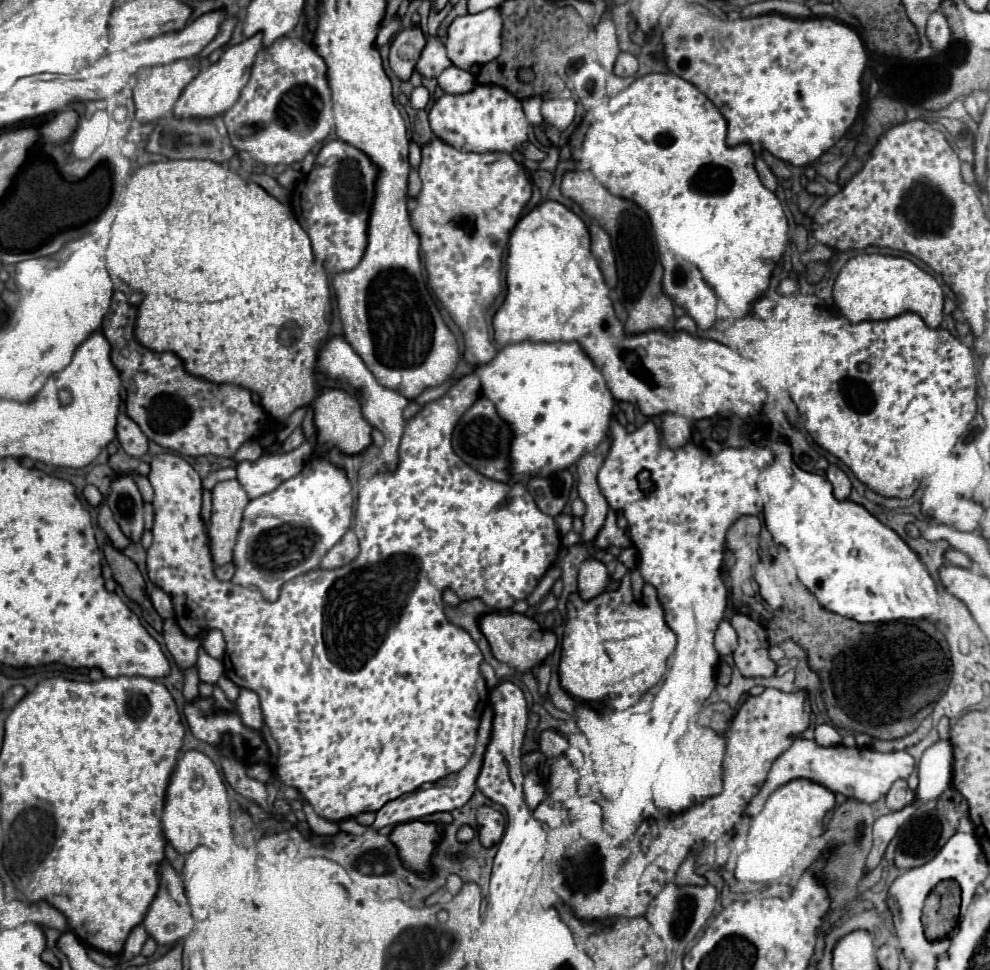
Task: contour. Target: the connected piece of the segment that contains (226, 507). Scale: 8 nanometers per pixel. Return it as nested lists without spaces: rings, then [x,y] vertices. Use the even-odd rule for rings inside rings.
[[[237,479],[221,481],[213,487],[213,513],[209,521],[211,555],[215,565],[225,565],[233,559],[233,547],[239,535],[243,509],[249,497]]]

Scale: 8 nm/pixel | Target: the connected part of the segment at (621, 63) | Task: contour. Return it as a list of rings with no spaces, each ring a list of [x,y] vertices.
[[[619,53],[615,61],[615,73],[619,77],[633,77],[637,73],[637,59],[631,53]]]

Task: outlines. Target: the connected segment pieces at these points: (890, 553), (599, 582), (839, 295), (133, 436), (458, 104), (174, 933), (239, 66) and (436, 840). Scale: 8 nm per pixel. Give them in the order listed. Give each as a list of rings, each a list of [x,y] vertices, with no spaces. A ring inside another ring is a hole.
[[[755,431],[751,439],[759,441],[761,445],[771,445],[775,451],[775,463],[771,465],[771,469],[763,469],[757,479],[757,489],[765,505],[765,527],[775,537],[775,541],[787,547],[799,581],[817,597],[817,601],[825,609],[859,623],[881,623],[895,619],[929,619],[937,623],[939,595],[935,589],[935,581],[905,540],[893,529],[877,521],[865,507],[851,503],[849,499],[837,501],[833,497],[831,483],[827,483],[825,477],[801,471],[793,463],[791,447],[785,441],[765,439],[765,431]]]
[[[585,561],[579,569],[579,595],[583,595],[583,599],[593,599],[599,595],[599,591],[605,589],[607,579],[609,575],[603,563]]]
[[[857,255],[845,263],[833,285],[833,297],[841,313],[851,323],[865,319],[893,319],[901,313],[917,313],[927,327],[941,327],[943,319],[943,291],[941,285],[913,261],[889,255]]]
[[[127,415],[117,417],[117,439],[119,439],[121,447],[125,449],[125,453],[135,459],[141,459],[149,451],[147,437],[139,429],[139,425],[135,421],[131,421]]]
[[[477,85],[473,91],[463,95],[443,95],[431,107],[429,123],[439,139],[461,151],[525,151],[529,139],[529,123],[525,119],[521,101],[499,85]]]
[[[169,861],[161,863],[159,883],[159,893],[143,919],[143,927],[159,945],[173,945],[191,933],[195,921],[191,917],[181,875]]]
[[[255,33],[253,37],[247,37],[245,41],[227,47],[217,63],[211,63],[185,87],[185,91],[181,93],[179,101],[173,107],[173,115],[175,117],[213,117],[213,115],[225,113],[231,107],[231,103],[235,103],[235,99],[239,97],[239,91],[247,85],[255,55],[261,47],[263,47],[261,33]]]
[[[411,819],[411,821],[405,821],[405,823],[397,823],[395,829],[391,831],[389,839],[397,847],[397,853],[399,853],[405,867],[427,867],[435,847],[441,843],[441,829],[439,829],[437,823]]]

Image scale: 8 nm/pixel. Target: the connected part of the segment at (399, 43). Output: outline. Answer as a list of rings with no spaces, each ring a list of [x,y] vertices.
[[[419,27],[403,29],[395,35],[389,47],[389,67],[399,79],[409,79],[415,63],[425,47],[425,35]]]

